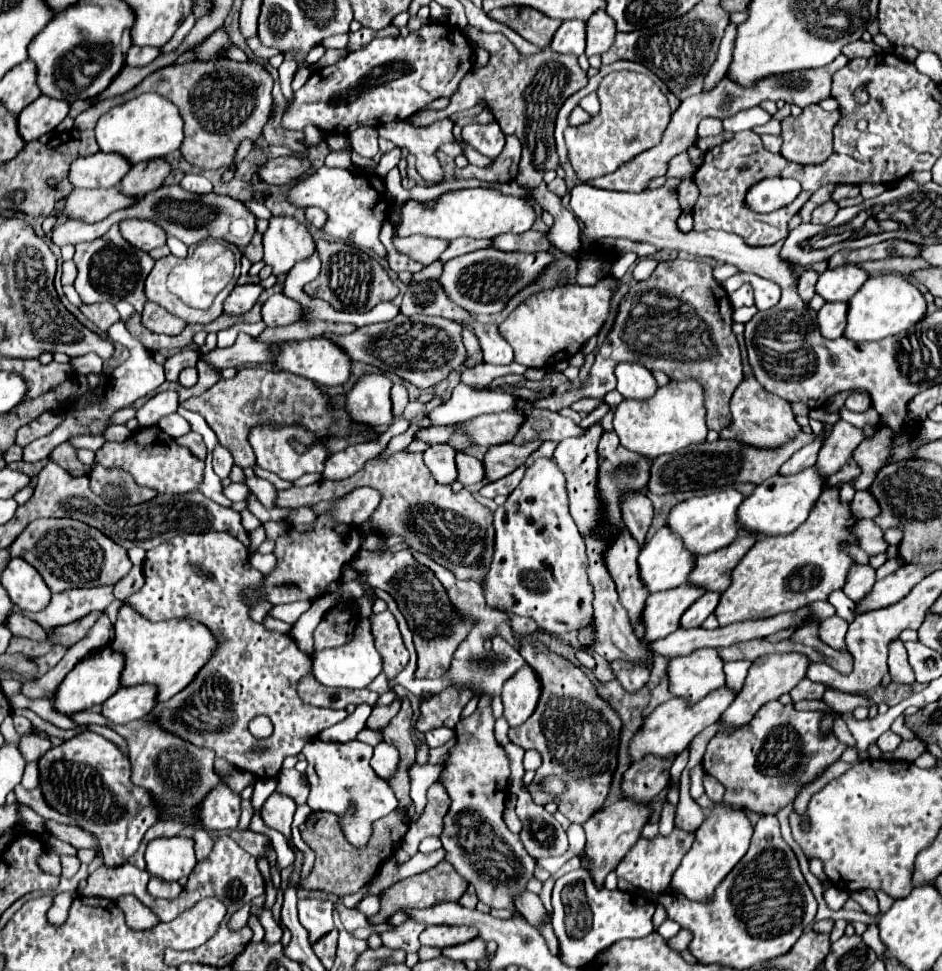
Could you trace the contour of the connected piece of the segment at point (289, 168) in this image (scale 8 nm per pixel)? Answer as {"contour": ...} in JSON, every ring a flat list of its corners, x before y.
{"contour":[[278,157,268,161,266,165,258,165,256,175,260,181,270,183,270,185,284,185,290,181,296,181,302,177,310,167,308,159,298,159,298,157]]}

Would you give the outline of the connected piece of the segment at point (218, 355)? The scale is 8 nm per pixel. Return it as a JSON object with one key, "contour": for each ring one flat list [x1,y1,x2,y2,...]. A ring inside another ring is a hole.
{"contour":[[240,333,232,347,224,347,224,349,216,347,206,355,200,353,200,361,206,361,216,369,238,367,244,363,266,363,272,359,272,353,268,351,272,345,274,343,260,343,254,337]]}

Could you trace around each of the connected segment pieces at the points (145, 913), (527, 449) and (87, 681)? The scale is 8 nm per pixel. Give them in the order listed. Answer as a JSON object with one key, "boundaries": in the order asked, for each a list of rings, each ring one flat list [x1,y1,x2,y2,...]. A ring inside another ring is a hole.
{"boundaries":[[[120,895,116,899,116,903,124,911,126,923,134,929,148,929,148,927,154,927,160,923,158,917,148,907,144,907,134,895]],[[530,441,520,447,512,445,512,443,504,443,500,447,490,447,490,451,486,451,484,461,482,461,484,471,486,471,486,481,492,483,496,479,510,475,514,469,524,465,528,455,538,447,540,447,540,441]],[[110,647,86,655,82,661,78,661,74,665,74,669,64,677,64,681,56,689,54,709,58,713,70,717,74,713,80,713,80,711,94,707,94,705,102,705,110,695,114,695,120,689,118,679,120,679,122,667,124,667,124,657,118,655,116,651,112,651]]]}

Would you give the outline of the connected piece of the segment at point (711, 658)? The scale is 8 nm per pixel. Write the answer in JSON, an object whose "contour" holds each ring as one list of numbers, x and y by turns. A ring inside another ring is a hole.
{"contour":[[698,649,690,655,672,659,666,669,668,691,688,705,724,685,722,659,714,649]]}

